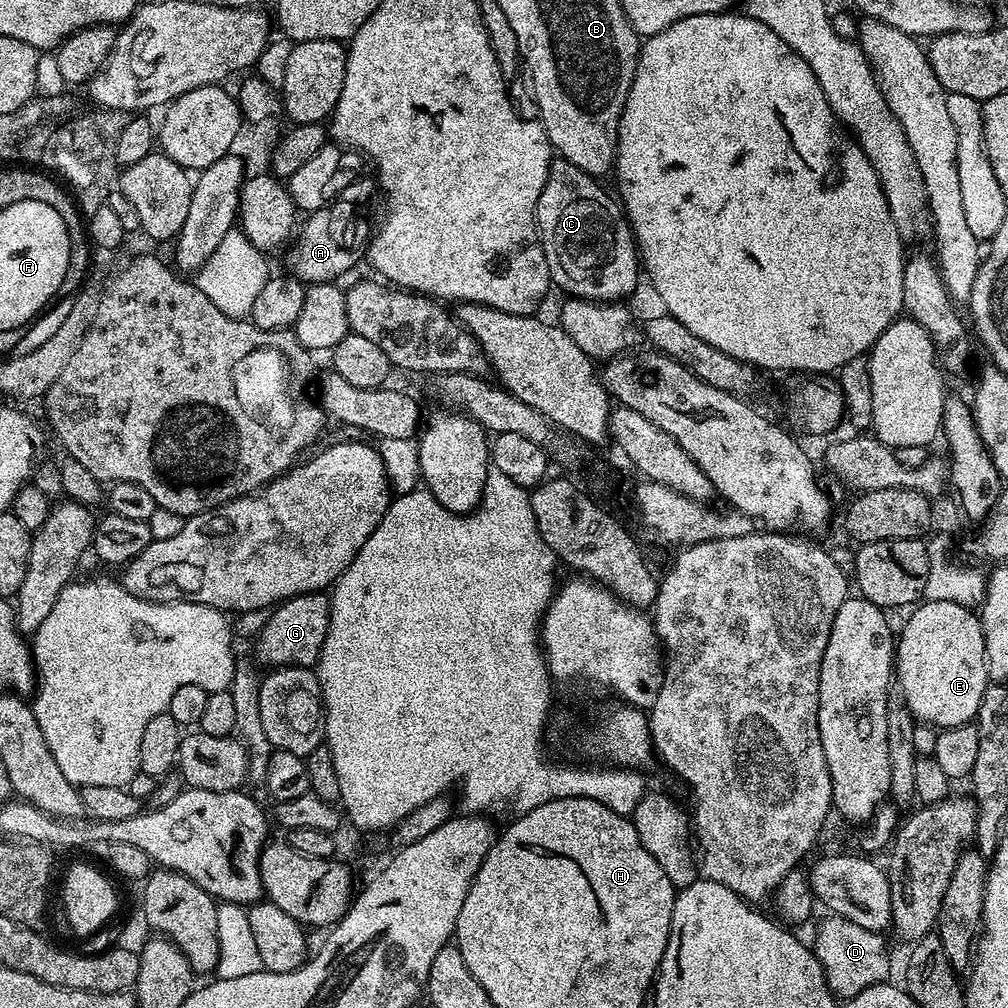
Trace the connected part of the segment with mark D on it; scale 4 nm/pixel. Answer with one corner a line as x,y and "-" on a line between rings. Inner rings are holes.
827,915
817,932
812,949
824,967
828,988
840,999
852,999
872,985
885,983
891,976
885,937
857,926
841,916

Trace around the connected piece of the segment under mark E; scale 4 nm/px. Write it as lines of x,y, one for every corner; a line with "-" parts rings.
933,600
917,603
908,614
908,621
901,632
899,629
894,644
894,678
902,688
900,692
905,704
919,723
930,724
937,730
973,723
990,683
979,615
973,609
958,606
958,602

